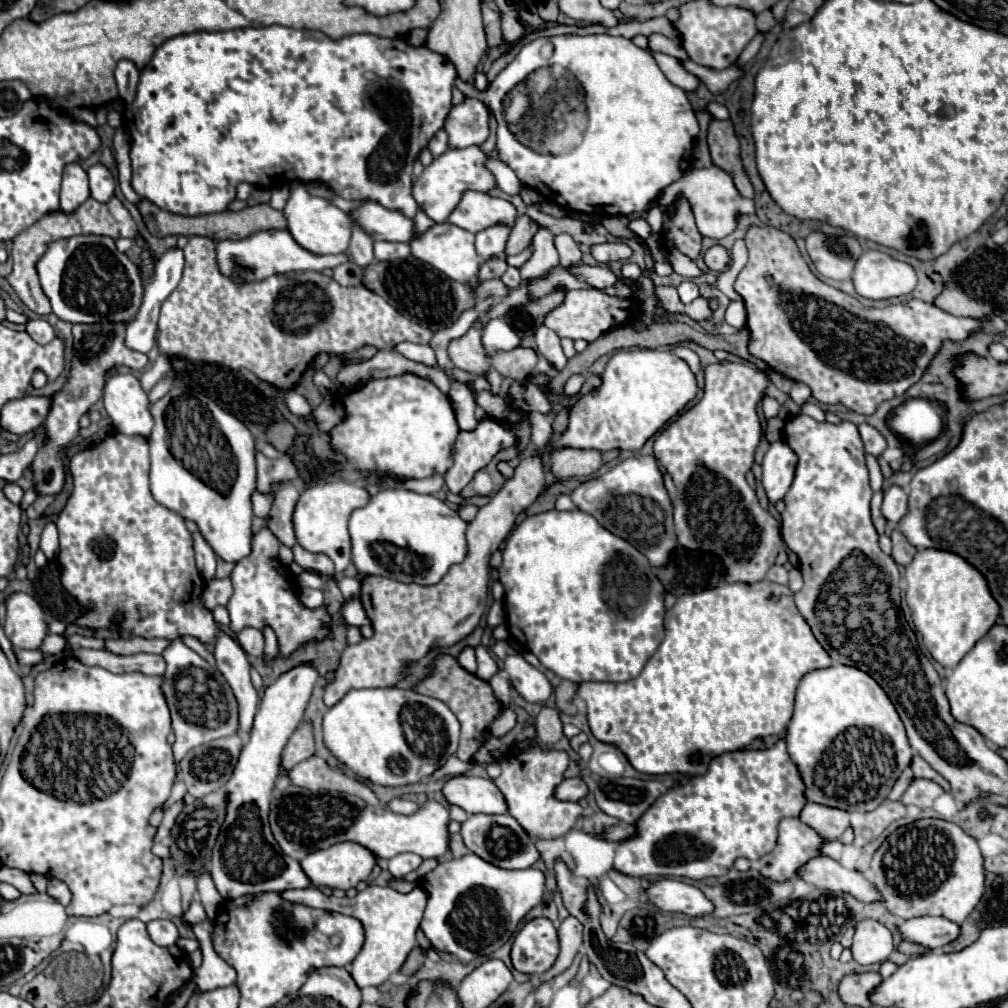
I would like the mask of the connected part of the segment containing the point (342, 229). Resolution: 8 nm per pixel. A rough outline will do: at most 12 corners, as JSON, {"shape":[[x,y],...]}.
{"shape":[[291,184],[283,214],[301,248],[317,256],[349,248],[349,216]]}

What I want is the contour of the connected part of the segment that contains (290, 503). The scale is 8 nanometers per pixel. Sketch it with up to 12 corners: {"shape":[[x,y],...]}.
{"shape":[[295,482],[275,492],[267,526],[285,546],[297,544]]}

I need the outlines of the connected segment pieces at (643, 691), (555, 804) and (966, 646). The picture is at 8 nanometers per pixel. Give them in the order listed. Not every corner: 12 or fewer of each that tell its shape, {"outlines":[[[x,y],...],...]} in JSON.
{"outlines":[[[677,546],[635,680],[581,682],[637,772],[785,730],[831,658],[787,586]],[[527,744],[495,780],[535,840],[565,836],[583,816],[555,798],[565,752]],[[923,548],[907,604],[929,654],[955,666],[1001,614],[959,554]]]}

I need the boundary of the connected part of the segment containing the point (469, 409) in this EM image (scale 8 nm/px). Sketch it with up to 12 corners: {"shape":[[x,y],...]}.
{"shape":[[451,378],[449,398],[459,428],[475,428],[475,398],[465,382]]}

